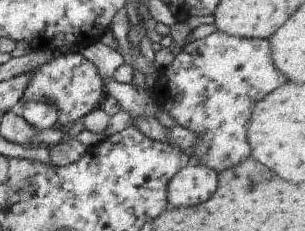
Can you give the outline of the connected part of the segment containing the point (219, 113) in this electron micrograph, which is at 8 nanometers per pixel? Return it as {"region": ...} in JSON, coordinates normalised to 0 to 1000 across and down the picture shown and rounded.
{"region":[[[731,134],[620,177],[554,281],[531,290],[515,351],[551,368],[528,463],[580,541],[639,571],[646,623],[623,636],[626,701],[725,753],[823,680],[810,554],[830,459],[944,342],[885,242],[882,169],[757,156]]]}

